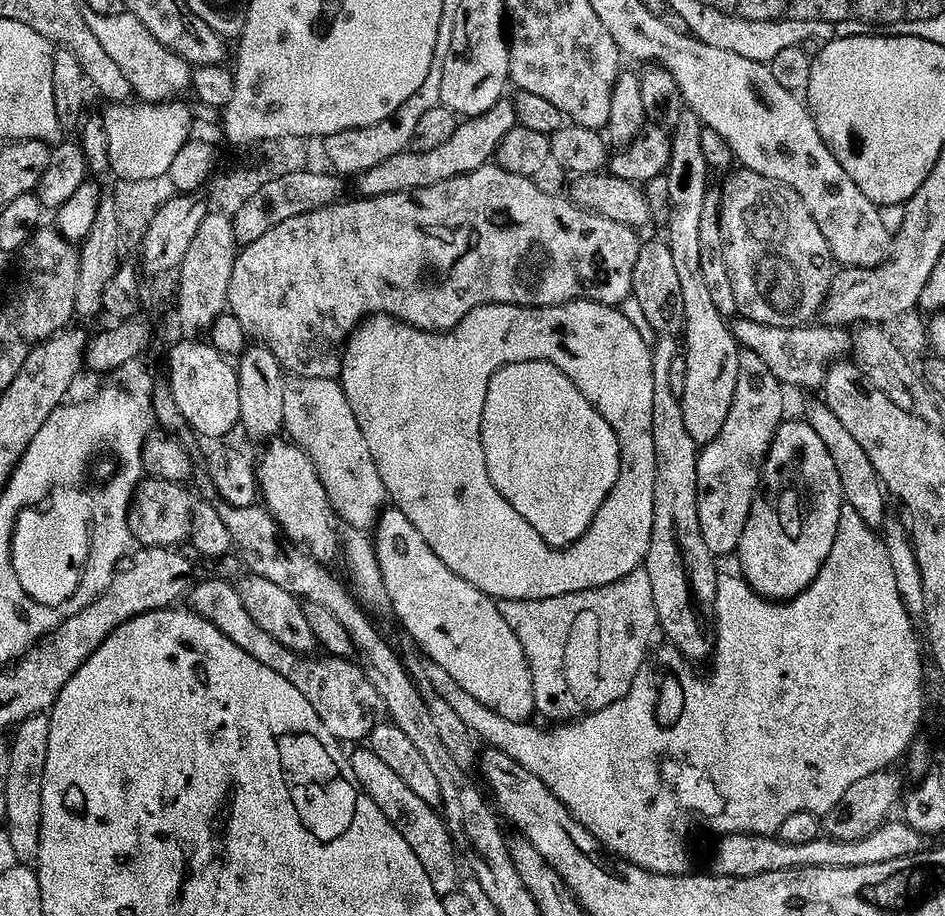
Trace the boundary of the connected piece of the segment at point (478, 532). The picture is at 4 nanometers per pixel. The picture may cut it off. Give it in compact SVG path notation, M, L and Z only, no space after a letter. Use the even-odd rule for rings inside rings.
M573 302L563 306L539 306L540 308L519 308L519 303L487 304L474 310L462 323L443 334L419 332L410 329L410 378L394 378L394 386L378 386L378 402L348 402L357 426L360 427L360 437L364 440L364 447L368 459L375 469L385 497L392 500L395 511L406 517L412 527L412 532L423 540L434 555L445 564L460 580L464 580L469 587L476 589L481 595L496 602L517 600L519 602L539 602L554 600L560 596L576 596L579 592L593 592L595 588L605 588L625 580L635 568L641 567L650 550L650 538L654 529L654 435L651 429L654 419L654 374L657 369L652 365L652 352L644 341L645 333L635 328L626 317L612 306L594 304L591 302ZM512 364L547 364L557 368L571 384L582 394L582 398L595 408L596 412L612 427L620 443L620 473L614 490L606 498L602 510L594 518L592 527L577 544L567 550L553 550L545 544L537 532L500 497L495 486L490 482L490 474L486 470L486 454L482 446L482 414L486 406L486 394L490 390L490 382L504 368Z

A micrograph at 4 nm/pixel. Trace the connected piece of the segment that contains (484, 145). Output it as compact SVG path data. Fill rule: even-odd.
M501 102L486 114L465 119L457 127L454 138L446 142L446 146L438 146L438 150L429 152L407 150L380 166L374 166L374 170L363 173L359 177L359 195L364 198L375 198L411 194L420 191L421 188L433 188L444 184L447 180L457 180L459 176L477 172L495 157L506 134L510 134L517 124L515 110L508 105L508 102Z

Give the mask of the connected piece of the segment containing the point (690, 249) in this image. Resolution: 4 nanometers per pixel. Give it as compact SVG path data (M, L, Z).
M691 110L681 111L678 122L671 129L670 132L672 138L672 157L670 158L670 166L668 167L666 173L666 181L668 180L668 204L672 209L668 212L668 237L666 237L666 243L670 254L674 258L674 267L678 274L678 279L680 285L682 286L682 306L684 307L684 330L682 333L682 341L684 340L684 348L688 351L688 357L684 360L684 396L682 392L682 403L684 405L684 422L686 424L686 431L690 434L690 438L693 439L697 446L709 446L711 445L718 434L722 430L722 426L726 422L726 418L730 414L730 406L734 402L734 390L738 386L738 370L740 369L740 353L742 351L739 344L736 342L735 336L732 335L732 329L730 327L729 321L724 321L724 316L722 313L716 309L716 300L712 297L712 292L708 289L708 280L704 277L704 256L706 257L706 249L704 243L702 242L702 214L706 207L706 201L704 199L708 196L708 156L704 153L704 135L706 135L706 129L700 122L700 115Z

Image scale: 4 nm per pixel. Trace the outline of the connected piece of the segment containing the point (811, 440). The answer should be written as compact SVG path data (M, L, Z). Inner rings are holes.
M785 422L776 431L768 459L764 461L760 491L756 493L738 549L738 563L749 587L768 602L791 601L812 587L834 550L840 515L846 507L842 482L838 482L838 470L834 470L834 460L826 446L822 446L822 438L818 438L806 422L799 423Z

